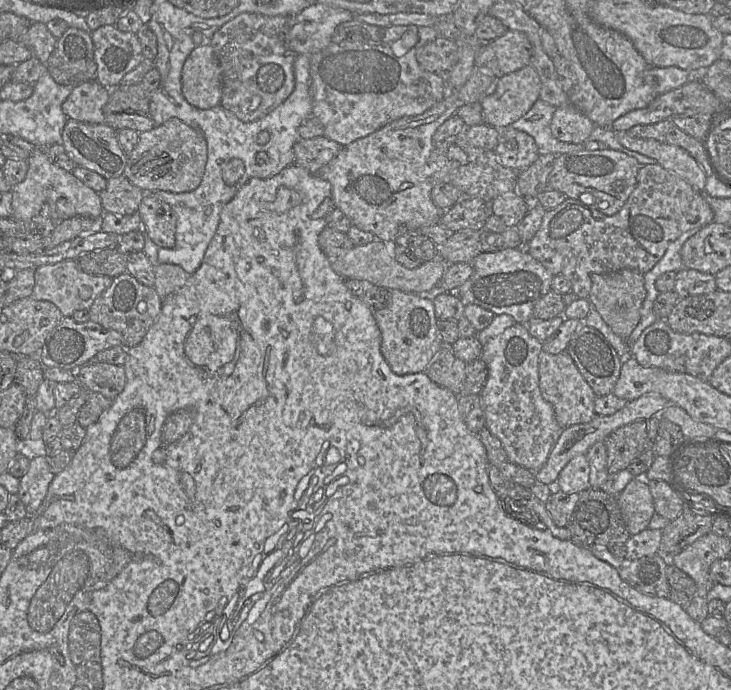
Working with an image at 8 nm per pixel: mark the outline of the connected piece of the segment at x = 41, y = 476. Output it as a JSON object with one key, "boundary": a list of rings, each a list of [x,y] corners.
{"boundary":[[[31,453],[27,473],[20,478],[18,496],[27,514],[34,514],[45,499],[55,474],[51,471],[49,458],[43,453]]]}

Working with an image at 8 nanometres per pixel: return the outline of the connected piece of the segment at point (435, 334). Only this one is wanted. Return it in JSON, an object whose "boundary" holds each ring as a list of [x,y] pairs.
{"boundary":[[[389,290],[387,304],[374,310],[381,332],[381,353],[391,370],[398,375],[426,371],[444,344],[437,329],[432,295],[418,295]]]}

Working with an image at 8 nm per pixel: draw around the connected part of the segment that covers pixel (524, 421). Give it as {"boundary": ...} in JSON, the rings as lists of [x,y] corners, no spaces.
{"boundary":[[[515,323],[503,333],[488,340],[482,346],[481,359],[488,369],[486,383],[479,394],[482,410],[485,414],[486,427],[503,445],[508,460],[533,473],[546,463],[551,450],[558,441],[563,429],[556,420],[552,405],[541,395],[539,388],[539,355],[542,342],[527,331],[526,325]]]}

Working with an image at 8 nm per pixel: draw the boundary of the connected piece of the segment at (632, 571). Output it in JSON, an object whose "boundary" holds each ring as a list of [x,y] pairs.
{"boundary":[[[585,547],[600,560],[615,568],[620,577],[637,590],[661,598],[668,598],[671,587],[666,576],[670,559],[662,554],[636,560],[615,557],[608,548]]]}

